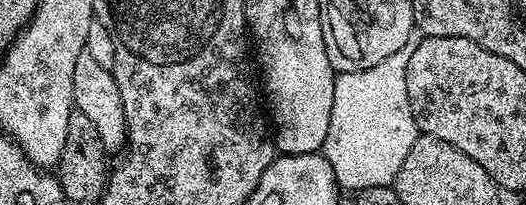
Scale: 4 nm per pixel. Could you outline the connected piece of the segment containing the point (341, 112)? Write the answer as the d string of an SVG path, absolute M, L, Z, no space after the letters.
M414 30L406 46L390 54L390 58L378 62L378 66L365 72L341 72L337 75L334 82L334 110L330 114L330 130L326 134L323 151L336 172L336 182L341 189L395 185L398 170L402 170L402 162L406 162L406 154L410 154L410 146L414 146L418 135L416 119L410 110L410 98L406 94L406 70L410 54L418 50L421 39L421 33Z

